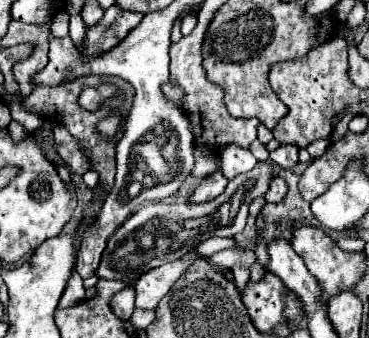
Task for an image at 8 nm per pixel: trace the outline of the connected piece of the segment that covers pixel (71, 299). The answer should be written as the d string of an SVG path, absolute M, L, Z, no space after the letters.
M72 268L72 272L70 272L70 278L68 278L68 282L66 282L66 290L64 290L62 298L60 298L60 304L58 304L58 308L76 306L76 304L80 304L84 298L86 298L86 296L84 296L82 278L80 278L80 274L78 274L78 272Z

